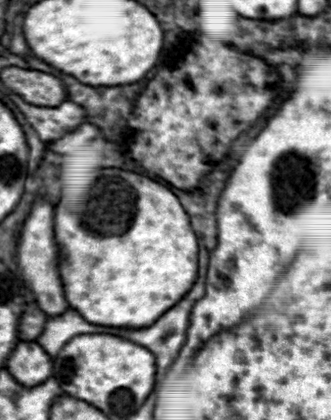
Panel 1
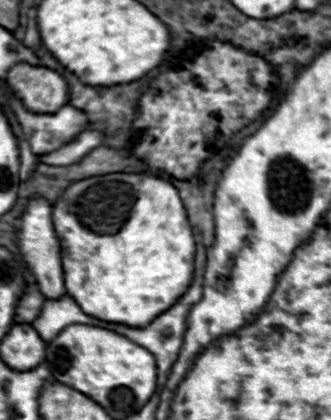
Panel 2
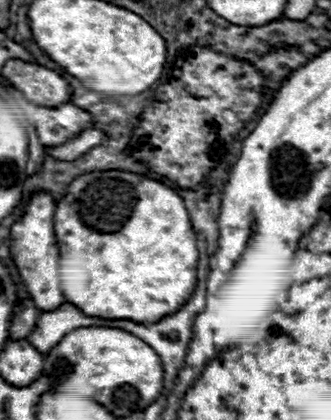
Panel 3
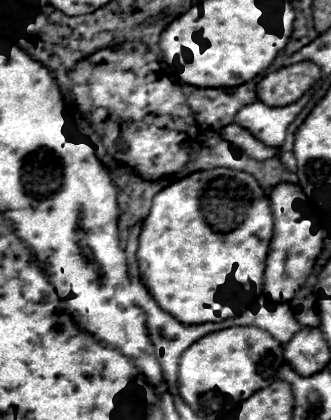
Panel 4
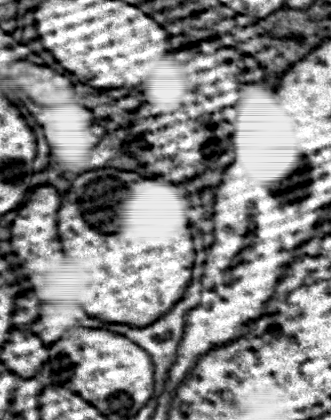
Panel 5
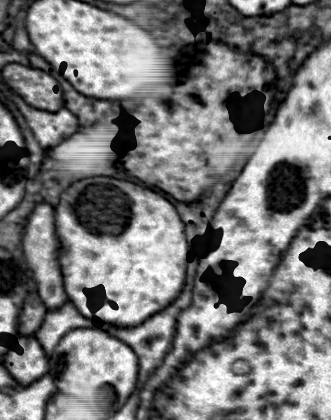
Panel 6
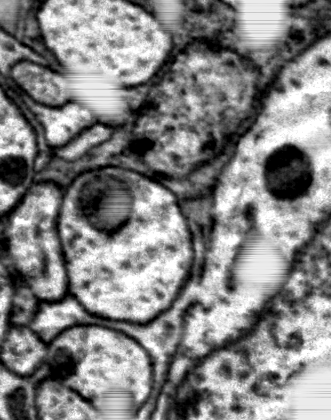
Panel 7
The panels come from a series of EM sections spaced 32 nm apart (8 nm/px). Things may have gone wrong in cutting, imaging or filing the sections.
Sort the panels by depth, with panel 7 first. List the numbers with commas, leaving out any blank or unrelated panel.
7, 4, 5, 3, 2, 1, 6

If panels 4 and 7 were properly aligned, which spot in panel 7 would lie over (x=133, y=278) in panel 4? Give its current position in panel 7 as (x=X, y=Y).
(x=197, y=278)

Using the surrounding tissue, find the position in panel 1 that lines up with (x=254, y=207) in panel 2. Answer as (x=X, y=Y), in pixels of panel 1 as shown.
(x=257, y=210)

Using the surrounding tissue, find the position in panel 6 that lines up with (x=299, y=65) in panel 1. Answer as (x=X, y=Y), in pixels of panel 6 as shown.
(x=291, y=57)

